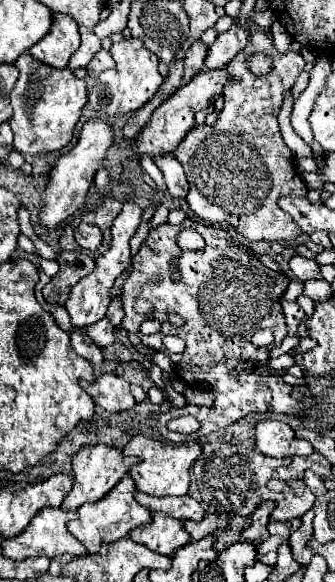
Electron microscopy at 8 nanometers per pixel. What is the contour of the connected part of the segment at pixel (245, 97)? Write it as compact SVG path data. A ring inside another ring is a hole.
M251 27L251 39L247 43L247 47L243 51L239 51L229 63L227 63L227 73L229 73L229 83L223 89L223 99L225 99L225 107L219 113L219 119L213 127L209 125L197 125L193 127L185 139L179 143L179 147L175 149L175 159L183 165L185 169L185 177L189 181L189 193L187 193L187 203L193 209L193 213L207 221L207 223L231 223L231 227L241 233L243 237L247 237L249 241L293 241L297 239L303 231L293 223L293 219L283 213L277 205L277 199L281 195L291 195L291 197L305 197L307 195L307 187L293 163L293 153L291 149L285 145L281 131L279 131L279 123L277 123L277 115L281 111L281 103L287 91L293 89L299 73L305 69L305 61L301 57L301 53L279 53L273 45L273 37L265 35L261 31L257 31L257 27ZM253 53L265 53L273 59L273 69L267 77L255 77L249 73L249 69L245 67L245 59Z

